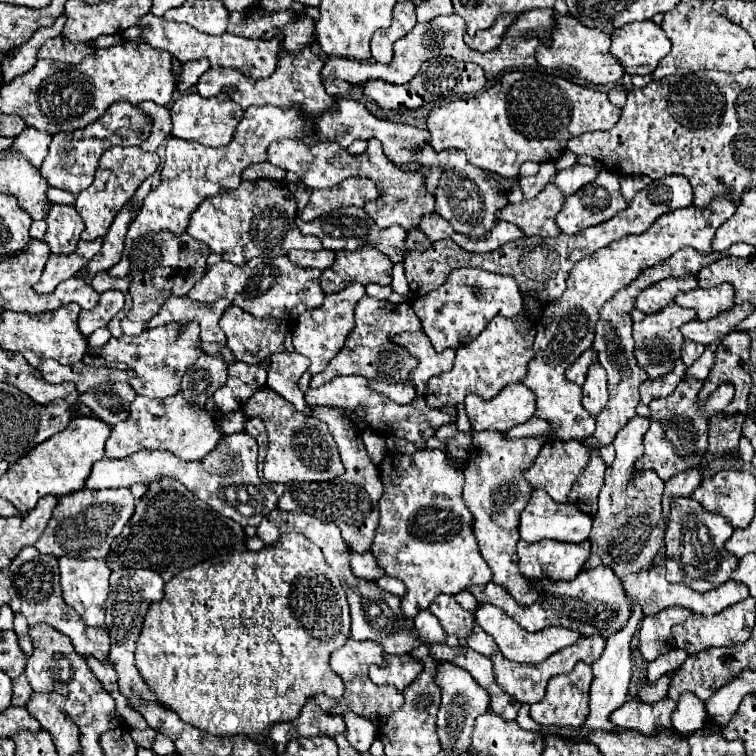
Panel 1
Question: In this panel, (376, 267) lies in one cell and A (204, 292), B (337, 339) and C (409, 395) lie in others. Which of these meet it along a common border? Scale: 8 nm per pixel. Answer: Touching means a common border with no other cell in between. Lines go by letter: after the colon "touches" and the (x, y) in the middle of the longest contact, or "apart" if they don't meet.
A: touches (320, 286)
B: touches (345, 287)
C: apart

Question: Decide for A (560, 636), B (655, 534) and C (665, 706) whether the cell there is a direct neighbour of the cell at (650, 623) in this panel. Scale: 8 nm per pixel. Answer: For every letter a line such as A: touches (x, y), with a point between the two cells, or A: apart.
A: apart
B: touches (670, 606)
C: apart

